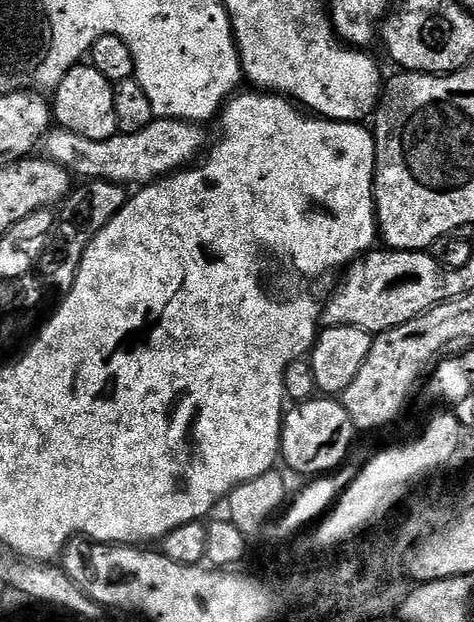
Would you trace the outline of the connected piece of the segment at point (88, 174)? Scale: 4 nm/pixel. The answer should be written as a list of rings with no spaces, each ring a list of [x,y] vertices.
[[[154,118],[153,123],[139,133],[118,133],[107,141],[91,141],[91,137],[79,137],[79,133],[53,129],[44,136],[43,155],[67,169],[70,176],[77,178],[78,175],[81,181],[106,179],[109,183],[122,185],[148,185],[188,168],[206,150],[205,130],[204,126],[182,119]]]

